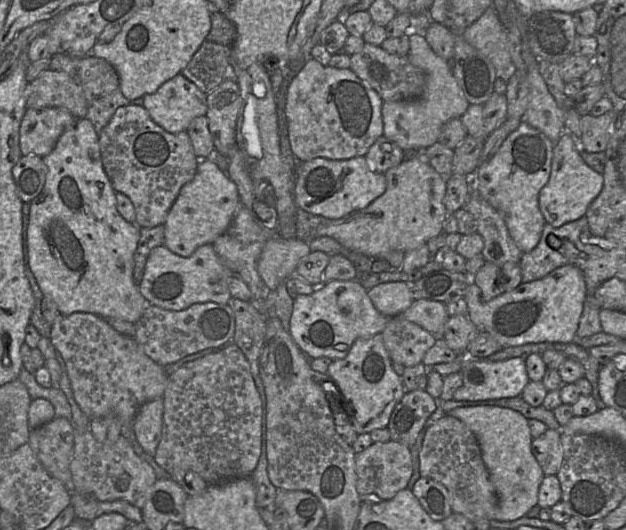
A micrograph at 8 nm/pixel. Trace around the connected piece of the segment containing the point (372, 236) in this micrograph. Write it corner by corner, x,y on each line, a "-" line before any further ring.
420,152
411,160
403,160
384,174
387,181
384,194
367,207
342,218
329,219
297,207
296,238
309,244
322,235
333,238
349,250
372,259
383,259
390,252
406,253
442,234
444,221
449,214
444,205
447,177
439,174
429,164
424,152

